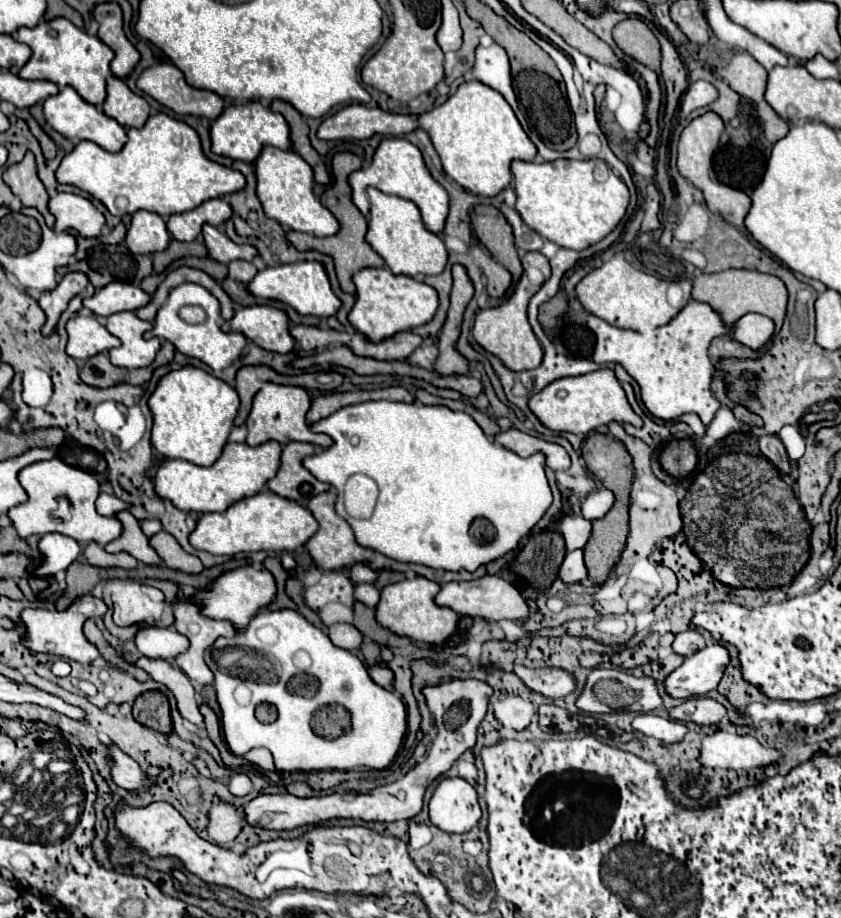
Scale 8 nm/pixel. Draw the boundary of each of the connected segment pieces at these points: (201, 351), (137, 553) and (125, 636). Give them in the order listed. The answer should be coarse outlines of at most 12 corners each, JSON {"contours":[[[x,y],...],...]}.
{"contours":[[[179,284],[143,337],[169,340],[219,372],[243,334],[219,328],[219,300]],[[117,512],[123,534],[105,550],[129,552],[143,564],[161,564],[139,522]],[[111,608],[103,616],[105,628],[119,640],[131,640],[139,626],[119,628],[111,620]]]}

